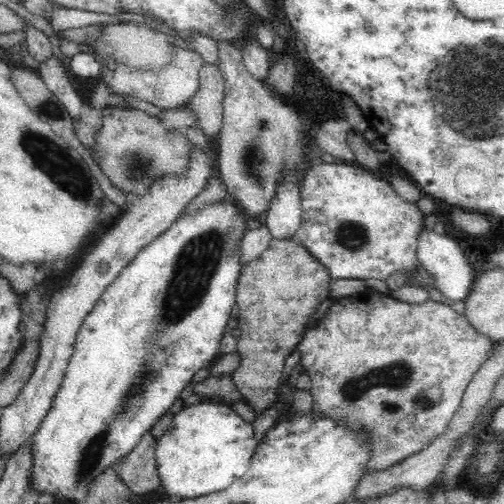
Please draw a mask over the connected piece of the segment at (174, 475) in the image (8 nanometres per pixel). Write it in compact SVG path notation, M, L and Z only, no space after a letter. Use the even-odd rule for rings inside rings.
M200 402L183 407L173 417L169 430L161 437L155 448L157 473L160 474L159 486L166 496L196 498L224 490L236 479L242 478L257 447L252 424L246 424L231 406L212 402Z

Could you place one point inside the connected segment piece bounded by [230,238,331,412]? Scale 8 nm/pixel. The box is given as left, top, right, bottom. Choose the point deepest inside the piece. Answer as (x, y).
(277, 293)

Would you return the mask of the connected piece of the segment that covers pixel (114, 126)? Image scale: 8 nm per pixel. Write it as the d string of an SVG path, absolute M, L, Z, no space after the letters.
M110 109L101 110L102 126L96 131L91 156L100 166L104 176L130 199L147 190L155 176L170 171L181 175L186 160L186 134L176 129L168 129L160 116L150 115L142 110Z

